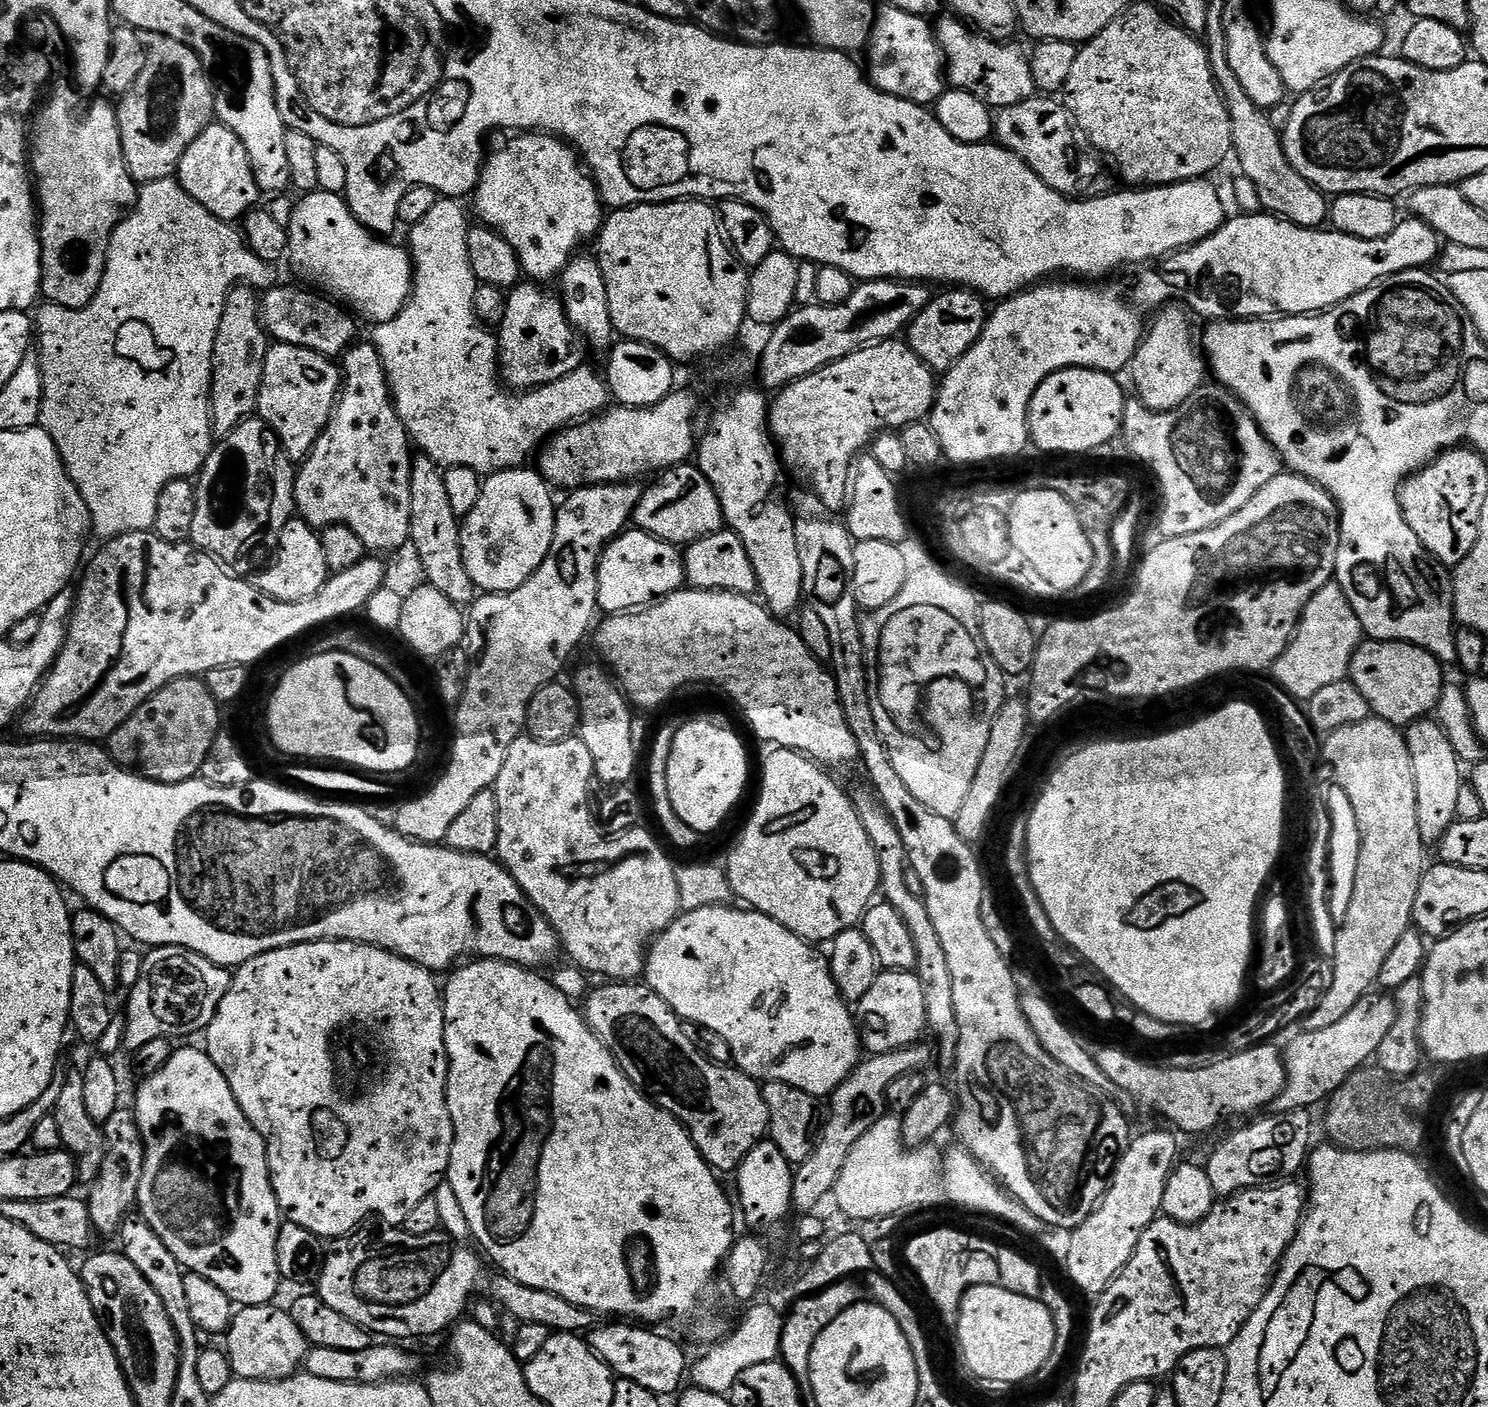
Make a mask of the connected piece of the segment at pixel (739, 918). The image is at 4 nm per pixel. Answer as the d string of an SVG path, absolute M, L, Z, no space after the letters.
M744 906L708 907L684 912L677 916L676 921L667 928L661 936L652 941L648 958L644 965L644 976L648 987L653 988L661 998L680 1017L681 1021L689 1024L700 1024L706 1030L714 1030L714 1034L722 1034L732 1051L735 1067L757 1082L777 1080L783 1084L794 1086L806 1094L817 1098L831 1097L832 1091L843 1082L862 1059L862 1045L860 1043L860 1029L856 1017L848 1001L840 996L838 986L832 977L825 953L815 952L813 945L807 940L798 938L786 926L774 922L766 914L749 910Z

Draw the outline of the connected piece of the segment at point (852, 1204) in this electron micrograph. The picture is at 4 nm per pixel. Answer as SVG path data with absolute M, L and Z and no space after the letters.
M885 1114L866 1134L854 1142L846 1166L834 1189L838 1206L854 1222L882 1218L884 1215L907 1213L907 1208L920 1208L932 1204L942 1196L942 1177L946 1171L946 1160L933 1146L908 1148L901 1136L901 1117Z

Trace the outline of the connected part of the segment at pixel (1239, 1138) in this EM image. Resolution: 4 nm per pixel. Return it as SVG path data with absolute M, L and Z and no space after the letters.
M1296 1108L1292 1112L1273 1111L1271 1113L1272 1116L1261 1115L1259 1118L1256 1118L1261 1118L1261 1120L1253 1119L1251 1122L1248 1122L1253 1122L1253 1124L1248 1124L1245 1126L1245 1128L1238 1129L1237 1132L1233 1134L1233 1136L1226 1137L1225 1140L1222 1141L1221 1144L1213 1150L1212 1157L1210 1157L1209 1160L1206 1160L1206 1167L1208 1169L1208 1173L1210 1174L1210 1186L1214 1186L1217 1197L1227 1198L1229 1196L1233 1196L1236 1192L1245 1192L1245 1190L1248 1188L1262 1188L1271 1185L1273 1182L1284 1182L1287 1181L1289 1178L1295 1177L1292 1175L1294 1175L1295 1172L1299 1170L1299 1168L1301 1171L1301 1169L1305 1167L1306 1161L1310 1155L1310 1149L1313 1147L1314 1144L1314 1141L1312 1141L1312 1114L1313 1113L1307 1108Z

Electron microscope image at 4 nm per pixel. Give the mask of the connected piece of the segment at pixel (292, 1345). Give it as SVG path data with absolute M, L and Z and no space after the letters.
M259 1304L253 1308L241 1307L232 1317L226 1333L226 1351L232 1363L233 1377L241 1380L288 1380L301 1371L304 1358L310 1351L308 1339L294 1326L291 1315L272 1304Z

